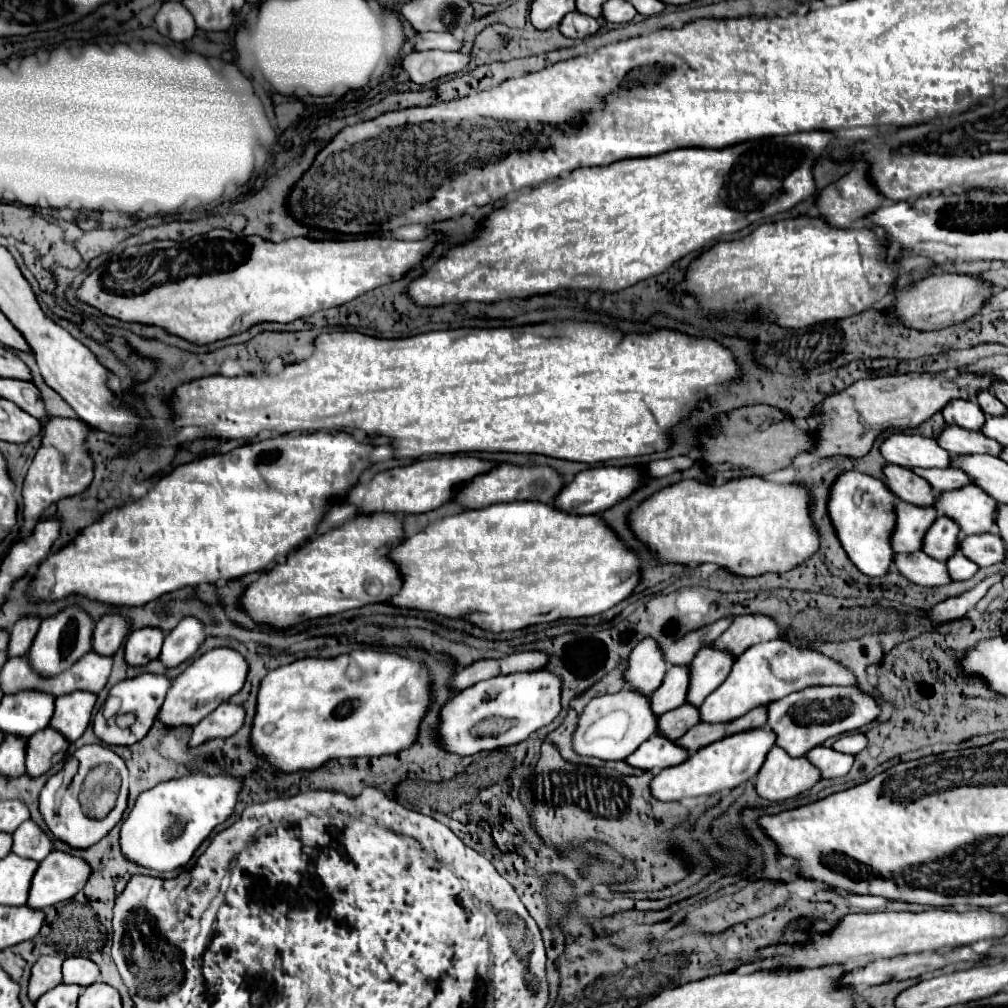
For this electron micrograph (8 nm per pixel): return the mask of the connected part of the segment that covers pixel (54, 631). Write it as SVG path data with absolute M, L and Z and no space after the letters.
M69 607L57 613L55 617L45 619L27 653L31 669L41 677L55 677L67 671L73 663L77 663L85 653L91 651L91 633L93 633L93 621L77 607Z

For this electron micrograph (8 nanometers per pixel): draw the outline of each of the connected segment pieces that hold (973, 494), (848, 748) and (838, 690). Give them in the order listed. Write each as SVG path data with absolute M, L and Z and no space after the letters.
M965 485L955 491L945 491L935 495L933 507L953 519L961 535L979 535L979 533L993 533L993 507L997 501L991 499L981 487Z
M855 731L855 733L847 733L847 735L839 737L831 747L835 751L839 751L839 753L857 755L859 751L863 751L867 747L867 739L865 739L865 735L861 731Z
M807 687L791 693L781 701L767 705L769 729L775 733L775 745L783 747L791 757L801 757L829 737L859 729L879 715L879 703L855 687Z

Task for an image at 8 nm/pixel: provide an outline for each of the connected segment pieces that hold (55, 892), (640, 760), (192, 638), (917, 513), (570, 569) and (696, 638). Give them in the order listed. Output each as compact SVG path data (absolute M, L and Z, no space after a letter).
M51 851L37 867L31 887L27 907L45 909L59 901L71 899L89 879L89 867L85 867L81 857L71 853Z
M653 735L645 743L641 743L641 747L633 755L629 755L625 763L635 769L651 771L655 767L657 769L673 767L683 759L687 759L687 751L683 747L677 747L669 739L661 739L661 735Z
M195 617L183 619L167 637L159 655L159 661L165 669L177 667L179 663L187 661L195 655L199 645L205 641L205 627Z
M895 501L895 527L891 531L891 547L897 553L921 549L921 537L937 517L933 507L919 507L905 501Z
M523 501L523 503L497 503L485 509L477 511L463 511L445 519L439 519L431 525L427 525L423 531L419 531L413 537L407 537L401 545L393 547L389 551L389 559L397 563L399 573L401 573L401 589L397 595L393 595L387 603L399 609L415 609L415 611L431 611L449 619L465 619L467 623L491 631L491 633L501 633L501 631L517 631L529 625L539 625L539 623L551 623L557 619L577 619L577 617L591 617L599 615L619 601L627 599L635 585L639 583L639 559L637 555L617 539L617 535L603 523L599 515L565 515L565 511L557 511L553 505L545 503L535 503L535 501Z
M725 619L727 623L713 623L713 627L703 627L701 631L691 631L683 639L675 641L663 651L663 659L667 665L689 665L701 647L709 647L725 627L733 619Z

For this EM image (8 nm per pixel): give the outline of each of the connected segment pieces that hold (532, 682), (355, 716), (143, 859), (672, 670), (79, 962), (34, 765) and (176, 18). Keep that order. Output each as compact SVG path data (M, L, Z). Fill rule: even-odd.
M529 671L499 675L481 681L469 689L457 691L439 711L439 721L433 725L437 747L459 757L469 757L479 751L493 751L505 745L525 741L533 731L549 725L561 709L561 683L547 671Z
M361 651L331 659L299 659L267 673L257 695L257 711L251 725L251 751L281 773L315 771L331 759L379 757L397 753L417 739L417 727L429 707L429 675L417 661L389 651Z
M187 775L181 779L171 779L143 791L127 819L121 823L119 845L127 861L153 869L153 871L173 871L185 867L197 847L211 835L215 825L223 823L237 803L241 791L241 781L229 775Z
M669 667L661 687L649 697L651 709L655 715L663 715L671 709L677 709L685 703L685 687L689 685L687 667Z
M81 957L65 959L61 971L63 971L63 983L75 983L81 987L95 983L99 977L99 967L93 961Z
M51 727L29 737L25 745L27 775L39 777L47 773L55 763L59 763L65 757L67 747L69 743L65 743L65 739L61 739L61 735L57 735L57 731L53 731Z
M167 1L161 5L155 15L155 25L163 37L169 37L179 43L191 39L197 29L191 13L177 1Z

